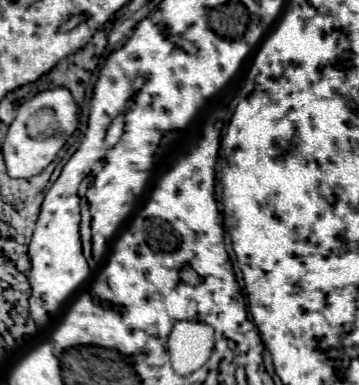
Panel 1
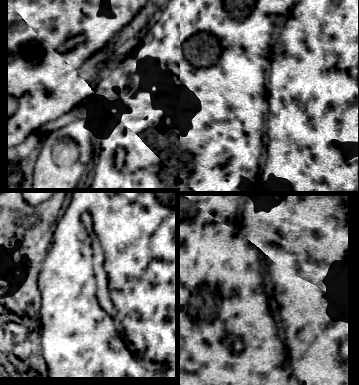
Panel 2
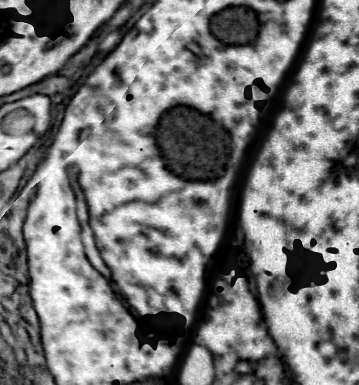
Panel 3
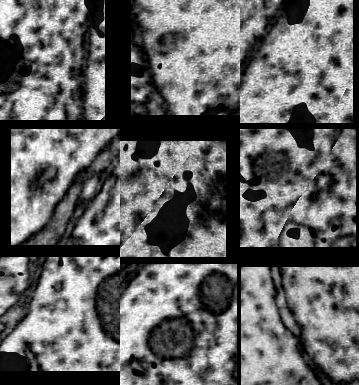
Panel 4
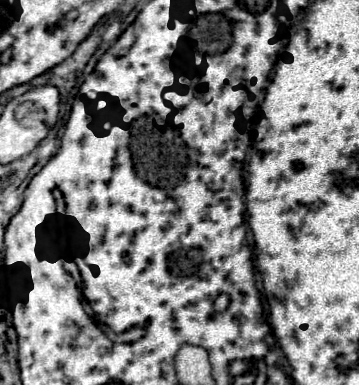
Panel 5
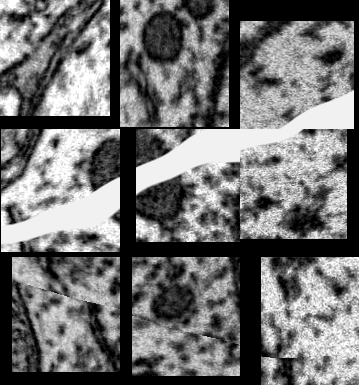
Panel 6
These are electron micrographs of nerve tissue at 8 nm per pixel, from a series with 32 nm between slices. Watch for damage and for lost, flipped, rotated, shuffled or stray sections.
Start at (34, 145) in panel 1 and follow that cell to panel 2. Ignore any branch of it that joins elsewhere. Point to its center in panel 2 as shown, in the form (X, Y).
(64, 158)

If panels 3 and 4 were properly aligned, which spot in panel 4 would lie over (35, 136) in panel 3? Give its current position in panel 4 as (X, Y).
(15, 295)

